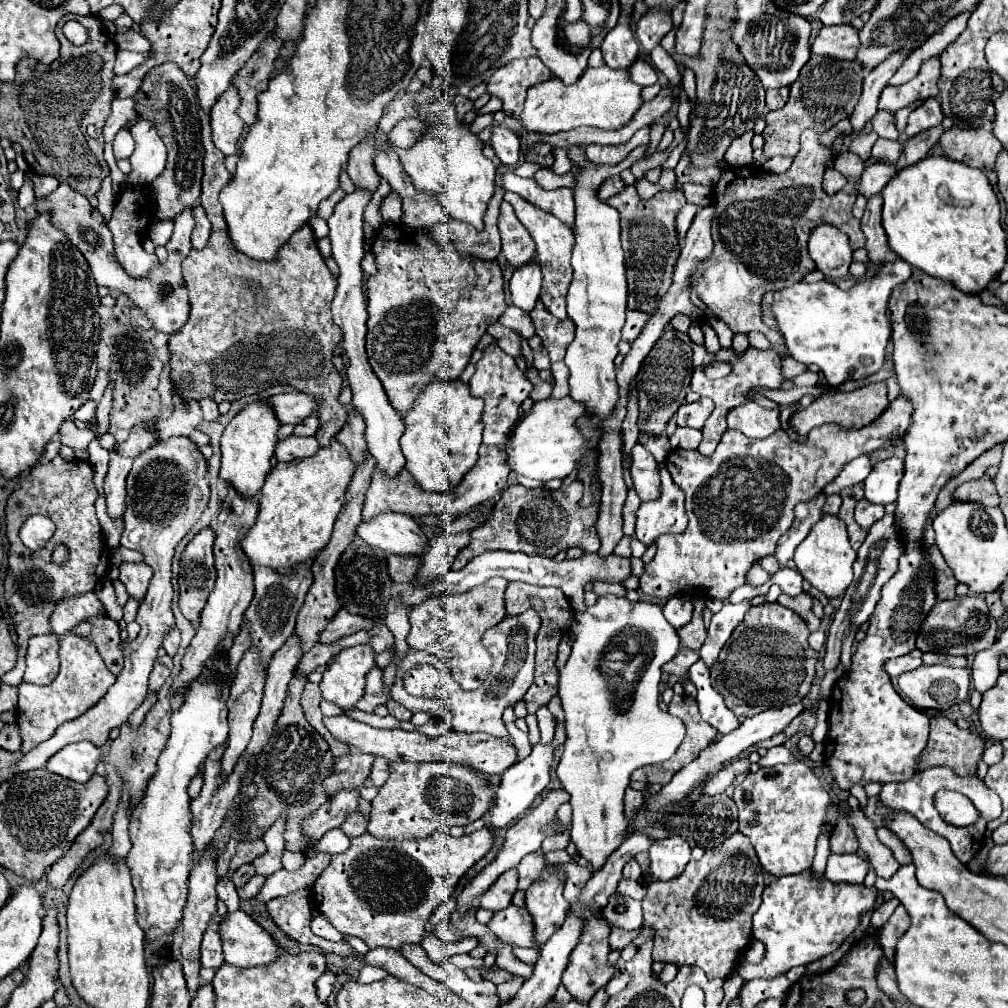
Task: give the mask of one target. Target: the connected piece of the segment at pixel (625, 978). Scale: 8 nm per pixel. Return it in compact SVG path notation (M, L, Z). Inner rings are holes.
M622 971L616 977L612 977L612 981L606 985L606 991L608 991L608 995L614 995L614 993L622 991L628 983L630 983L630 975L626 971Z

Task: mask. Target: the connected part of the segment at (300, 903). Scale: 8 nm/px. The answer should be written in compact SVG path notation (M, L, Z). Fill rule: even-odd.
M296 891L286 897L276 897L266 903L266 911L270 919L294 941L302 945L316 945L330 955L354 957L356 951L348 943L338 943L338 947L330 947L330 941L314 935L310 931L310 911L314 908L309 891Z

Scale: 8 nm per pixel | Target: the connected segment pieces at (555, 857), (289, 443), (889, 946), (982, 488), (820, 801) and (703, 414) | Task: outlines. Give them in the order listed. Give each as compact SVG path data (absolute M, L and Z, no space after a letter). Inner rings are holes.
M566 850L547 851L544 852L544 854L548 862L552 864L565 864L574 862L574 860L570 858L570 855L567 853Z
M290 435L284 441L278 441L276 445L276 459L278 461L294 461L294 459L304 459L316 455L320 449L316 437L296 437Z
M902 905L896 907L896 911L892 913L892 917L886 921L886 925L878 931L878 937L882 939L882 947L884 953L888 955L890 961L894 961L894 951L896 951L896 943L902 937L902 933L908 929L910 925L910 917L906 913L906 909Z
M988 477L968 481L956 487L952 493L954 501L970 501L970 503L982 503L982 505L998 505L998 493L994 491L994 483Z
M804 761L748 773L748 777L734 789L732 799L740 811L738 831L750 839L762 867L770 875L786 877L810 869L816 839L824 831L832 799Z
M698 399L694 403L684 403L680 405L676 417L680 427L692 427L692 429L702 429L706 419L710 417L714 409L714 403L710 399Z

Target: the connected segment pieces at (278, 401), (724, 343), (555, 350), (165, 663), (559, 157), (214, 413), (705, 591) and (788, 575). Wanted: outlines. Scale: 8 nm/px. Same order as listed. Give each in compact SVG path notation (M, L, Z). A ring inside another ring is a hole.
M300 391L274 395L274 397L266 399L266 403L270 403L270 407L272 407L272 411L274 411L280 425L286 425L286 423L298 425L310 413L316 413L314 399L310 399L310 395L302 395Z
M710 319L710 325L714 327L714 331L718 333L718 341L722 349L730 349L732 347L732 331L724 327L724 323L718 323L718 319Z
M538 301L538 307L534 307L534 311L530 313L530 319L536 327L536 335L540 337L543 347L548 351L550 361L563 360L567 347L574 340L575 325L570 323L570 319L566 319L566 321L554 319L540 305L540 301Z
M158 657L156 663L154 663L154 669L152 669L152 675L150 675L148 689L150 691L160 691L160 687L168 679L170 671L172 671L172 659L170 657Z
M552 149L554 155L554 165L550 167L554 173L568 173L570 171L570 161L566 157L564 149Z
M206 397L200 401L202 411L204 411L204 421L214 421L220 413L218 413L218 403L212 397Z
M900 395L890 403L890 407L870 425L862 429L844 429L836 423L826 423L814 427L808 433L806 443L792 441L786 431L776 431L766 439L746 439L740 431L728 429L722 435L712 457L704 457L698 451L674 449L666 459L666 467L674 483L686 493L686 513L688 527L682 535L662 535L656 543L656 555L646 565L640 577L640 591L648 597L666 601L674 595L698 597L698 599L726 599L736 587L746 585L746 575L750 567L766 555L776 553L778 539L792 527L794 507L800 501L810 501L822 493L822 489L836 479L846 463L860 455L868 455L886 445L896 437L904 437L910 427L914 407L906 395Z
M786 567L782 571L778 571L776 575L772 575L772 581L782 589L782 593L786 593L790 597L796 597L804 591L802 589L802 575L792 569L786 569Z

